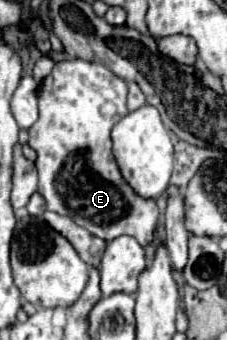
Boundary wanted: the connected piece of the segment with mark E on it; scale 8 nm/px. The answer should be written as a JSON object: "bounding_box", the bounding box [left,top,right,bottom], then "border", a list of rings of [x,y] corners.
{"bounding_box":[28,58,158,246],"border":[[[68,58],[54,64],[50,76],[40,86],[40,118],[28,130],[28,144],[38,152],[38,192],[46,198],[48,210],[70,216],[78,226],[86,228],[90,234],[102,240],[114,240],[118,236],[134,236],[142,246],[154,240],[154,230],[158,222],[158,206],[154,198],[138,196],[122,178],[118,164],[112,154],[110,130],[112,126],[128,114],[126,108],[128,86],[116,74],[112,74],[104,64],[86,62],[80,58]]]}

